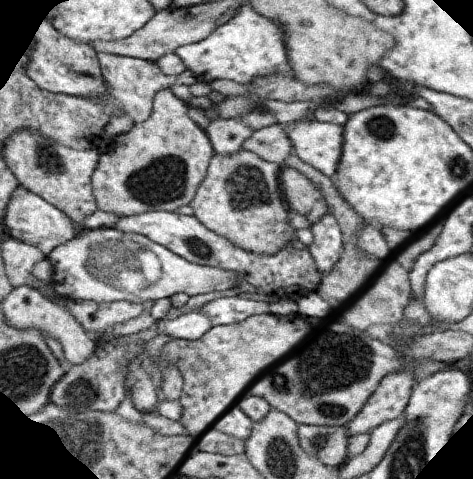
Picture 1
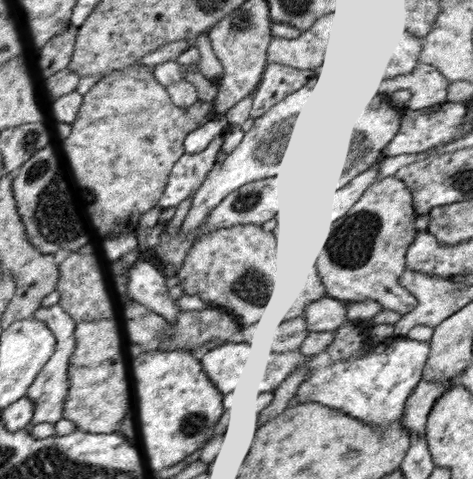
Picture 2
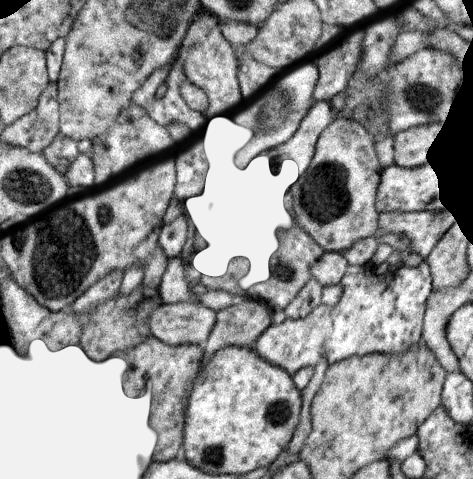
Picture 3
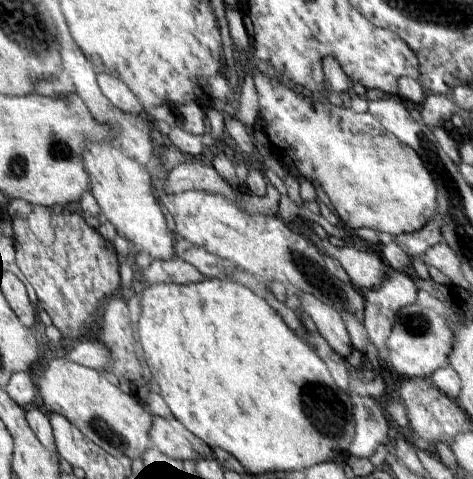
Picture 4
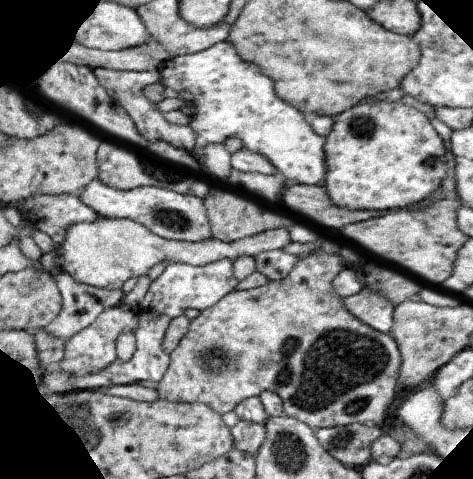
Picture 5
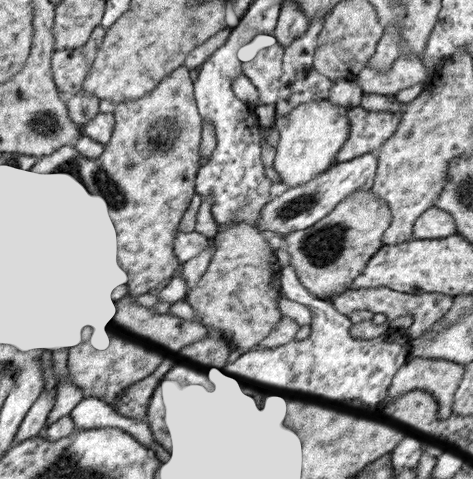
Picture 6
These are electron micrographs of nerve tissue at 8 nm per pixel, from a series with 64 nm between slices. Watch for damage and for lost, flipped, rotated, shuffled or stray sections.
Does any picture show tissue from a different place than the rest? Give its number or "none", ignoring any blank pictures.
4

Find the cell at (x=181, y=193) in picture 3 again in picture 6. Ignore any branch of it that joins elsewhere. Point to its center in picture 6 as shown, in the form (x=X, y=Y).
(x=234, y=177)

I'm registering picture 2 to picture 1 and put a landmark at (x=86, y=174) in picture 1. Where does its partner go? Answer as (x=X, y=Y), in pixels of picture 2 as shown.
(x=416, y=194)

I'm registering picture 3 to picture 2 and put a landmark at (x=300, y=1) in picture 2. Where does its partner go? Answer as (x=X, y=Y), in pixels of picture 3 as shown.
(x=251, y=0)

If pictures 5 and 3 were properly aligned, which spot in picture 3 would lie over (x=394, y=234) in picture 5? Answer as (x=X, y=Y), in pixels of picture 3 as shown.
(x=171, y=387)

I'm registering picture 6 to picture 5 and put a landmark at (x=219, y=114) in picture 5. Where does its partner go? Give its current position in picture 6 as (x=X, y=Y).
(x=335, y=350)

